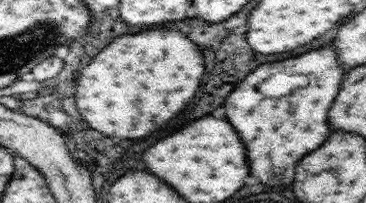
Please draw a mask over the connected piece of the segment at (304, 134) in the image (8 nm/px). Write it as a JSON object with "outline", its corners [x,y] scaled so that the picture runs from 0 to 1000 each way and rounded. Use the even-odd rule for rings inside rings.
{"outline":[[[880,227],[738,325],[710,315],[634,443],[612,502],[617,581],[672,709],[689,867],[727,916],[770,916],[803,887],[803,837],[820,798],[814,778],[874,729],[902,670],[891,542],[902,542],[929,443],[934,374],[948,350],[923,305],[913,227]],[[792,365],[831,365],[842,384],[842,424],[825,433],[814,384],[792,394]],[[732,473],[765,493],[738,493],[732,532]]]}

